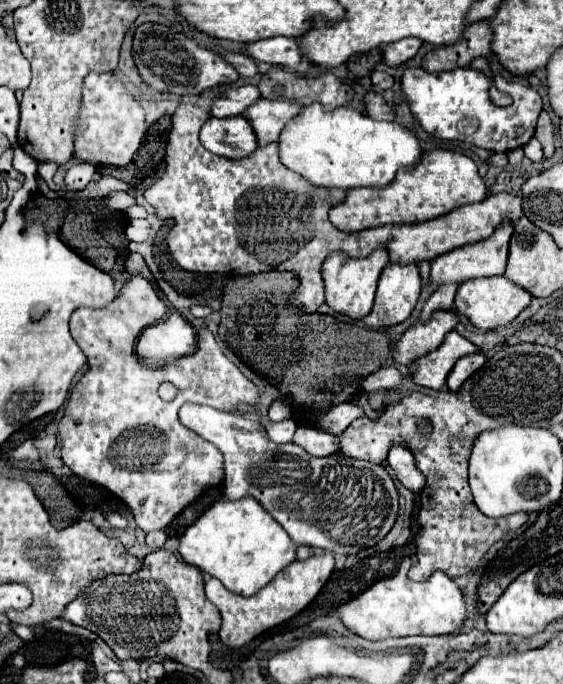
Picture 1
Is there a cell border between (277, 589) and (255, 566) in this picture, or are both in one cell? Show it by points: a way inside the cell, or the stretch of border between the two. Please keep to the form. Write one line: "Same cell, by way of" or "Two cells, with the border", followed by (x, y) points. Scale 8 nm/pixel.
Two cells, with the border (212, 578), (218, 579), (230, 592), (250, 597), (257, 594), (266, 584), (269, 584), (278, 572), (287, 569), (293, 561), (297, 560)

